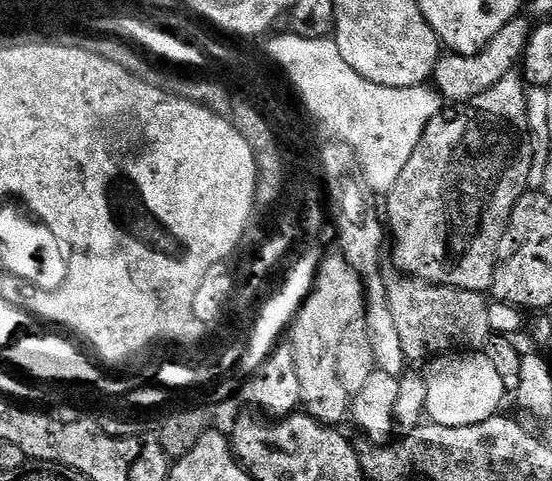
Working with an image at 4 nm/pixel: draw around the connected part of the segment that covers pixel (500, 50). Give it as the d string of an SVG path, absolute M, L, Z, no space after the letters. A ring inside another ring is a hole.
M519 16L509 21L480 53L456 54L450 52L439 57L432 75L432 82L443 99L452 100L454 102L451 103L454 104L467 104L471 99L482 95L488 88L492 88L493 84L498 83L504 76L511 73L521 59L532 31L531 22L529 23L524 18L524 16Z

